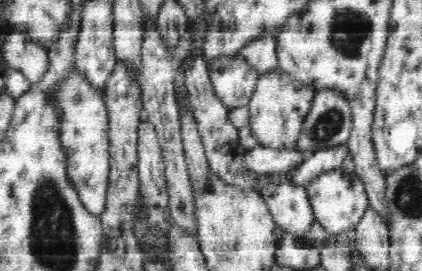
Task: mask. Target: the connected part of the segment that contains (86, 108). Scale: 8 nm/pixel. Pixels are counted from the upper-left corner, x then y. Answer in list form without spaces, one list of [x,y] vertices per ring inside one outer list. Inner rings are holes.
[[[77,67],[75,77],[59,89],[59,105],[63,105],[63,143],[67,145],[67,153],[71,153],[71,179],[78,196],[93,216],[100,217],[106,208],[106,195],[110,175],[110,143],[108,134],[108,111],[104,96],[97,92]]]

